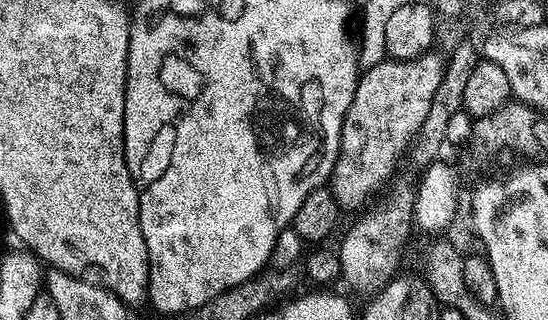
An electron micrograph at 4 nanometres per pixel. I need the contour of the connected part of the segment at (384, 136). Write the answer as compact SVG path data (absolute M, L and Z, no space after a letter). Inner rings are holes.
M431 50L411 60L387 58L357 77L354 97L342 119L336 166L328 181L339 209L364 203L393 174L398 155L413 145L446 73L446 60L436 53Z

